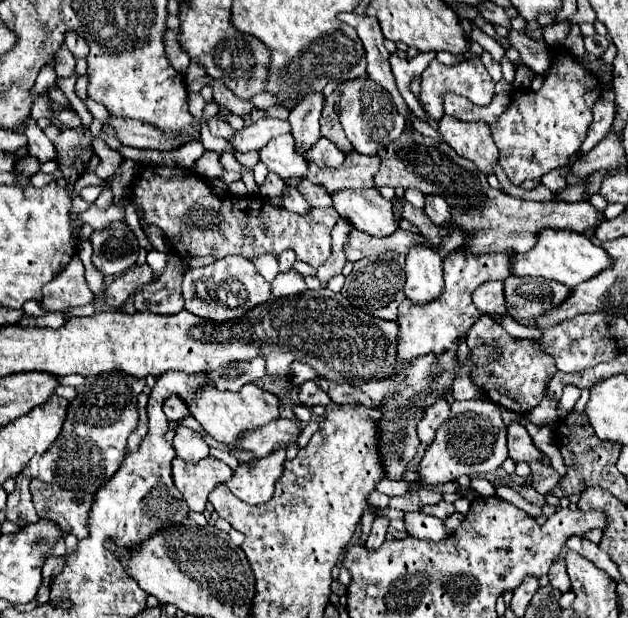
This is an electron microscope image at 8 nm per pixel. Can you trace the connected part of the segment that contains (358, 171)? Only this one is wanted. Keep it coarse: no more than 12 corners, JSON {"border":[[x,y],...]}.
{"border":[[353,152],[335,170],[309,162],[303,178],[327,192],[375,188],[379,156]]}

